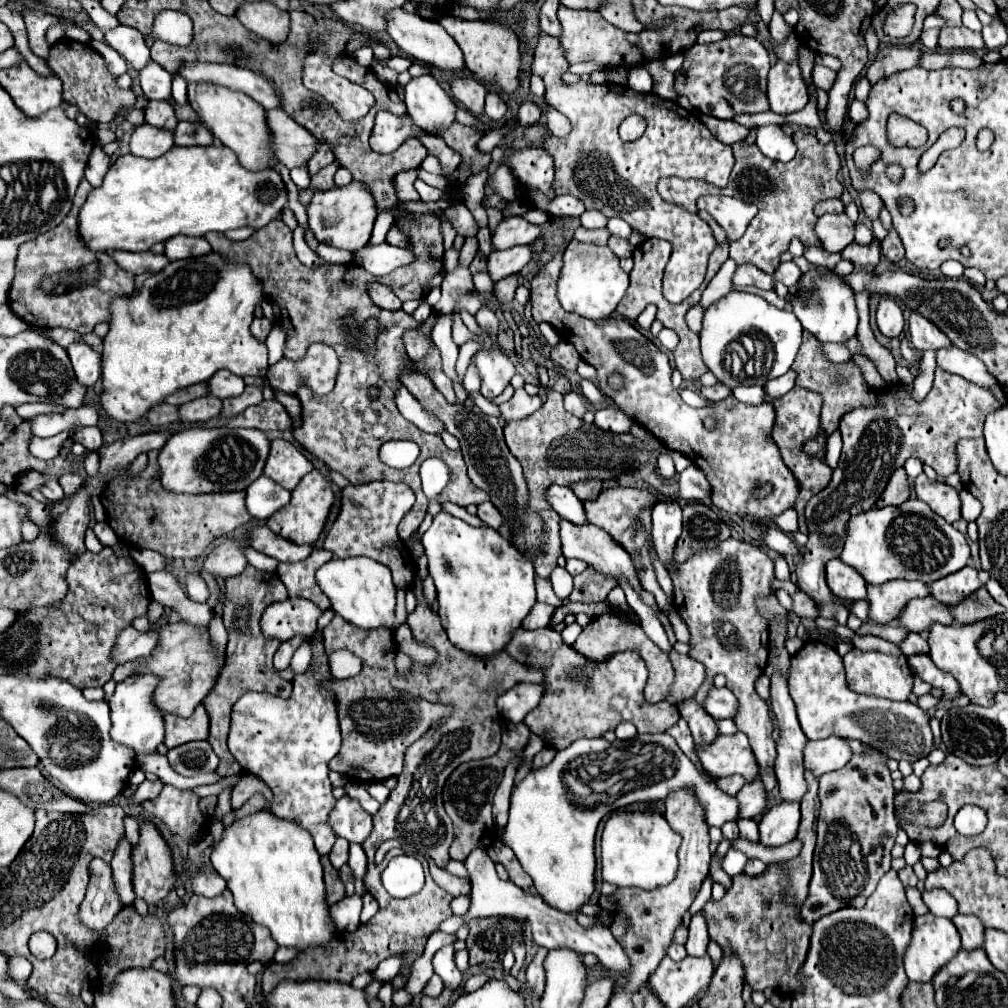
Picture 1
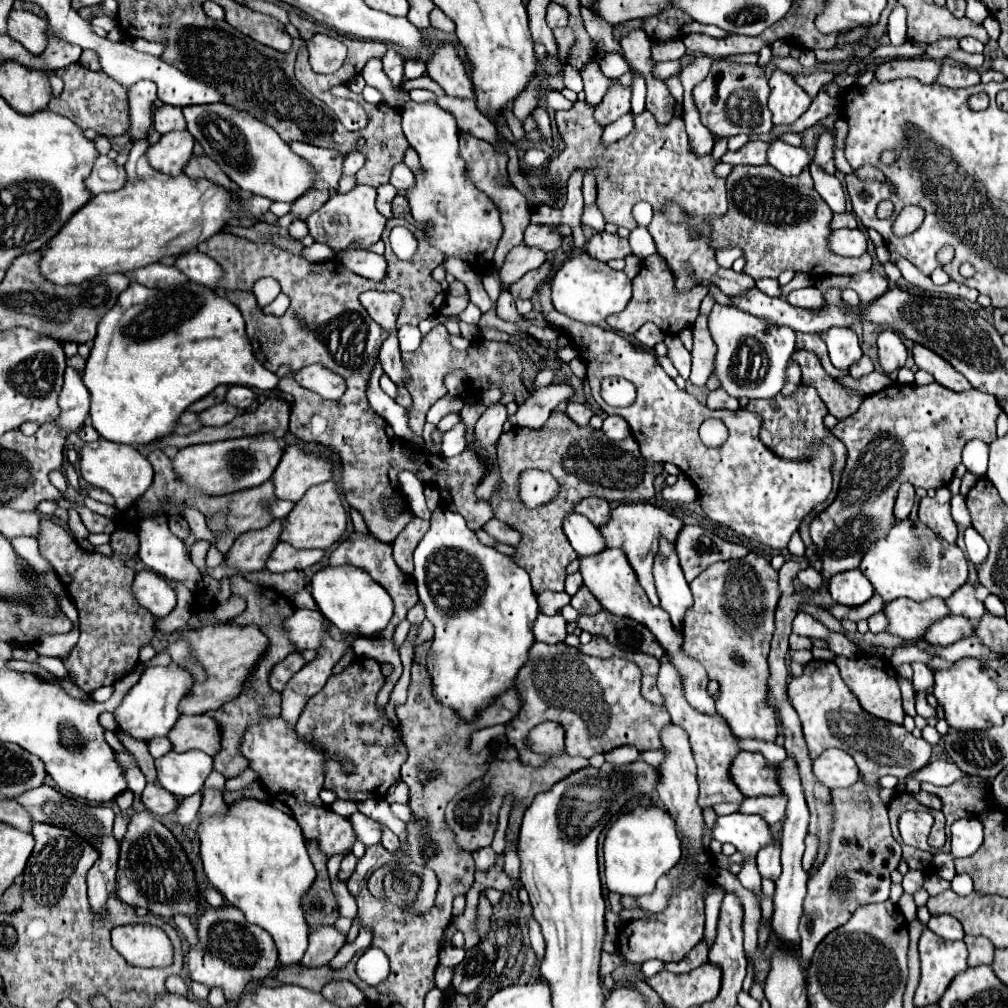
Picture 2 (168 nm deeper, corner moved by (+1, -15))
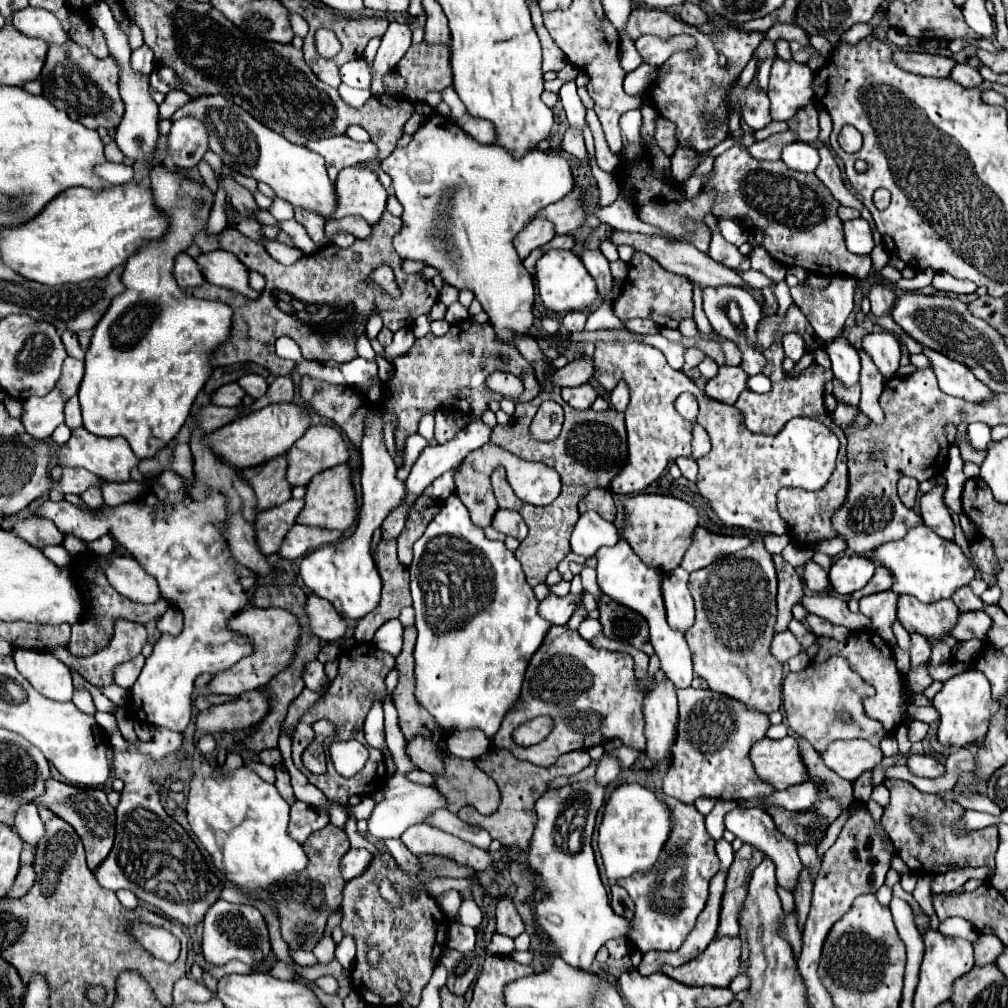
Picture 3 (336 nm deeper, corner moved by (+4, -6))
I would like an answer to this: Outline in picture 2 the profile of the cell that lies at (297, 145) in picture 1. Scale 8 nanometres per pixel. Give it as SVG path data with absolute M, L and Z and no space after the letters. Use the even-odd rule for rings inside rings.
M292 141L290 149L296 155L300 155L312 167L312 171L316 171L316 177L314 177L316 189L336 191L338 181L342 177L342 161L344 161L344 157L338 151L314 147L300 141Z

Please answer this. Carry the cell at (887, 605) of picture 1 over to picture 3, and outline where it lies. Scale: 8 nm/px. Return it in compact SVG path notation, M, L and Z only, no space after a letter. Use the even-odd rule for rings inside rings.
M901 596L897 618L907 630L917 630L927 638L943 638L957 624L959 610L953 600L923 604L913 596Z

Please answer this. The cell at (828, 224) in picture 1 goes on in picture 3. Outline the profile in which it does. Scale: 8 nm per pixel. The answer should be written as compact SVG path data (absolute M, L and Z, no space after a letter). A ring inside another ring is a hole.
M855 218L845 222L845 240L847 240L847 248L853 254L865 256L873 250L873 232L867 220L863 218Z

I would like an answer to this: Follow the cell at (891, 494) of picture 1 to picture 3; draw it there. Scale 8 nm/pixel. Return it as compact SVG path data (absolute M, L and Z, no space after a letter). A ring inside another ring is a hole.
M903 476L899 480L899 498L901 502L907 506L907 508L913 508L915 502L917 502L917 492L919 492L919 482L909 478L909 476Z

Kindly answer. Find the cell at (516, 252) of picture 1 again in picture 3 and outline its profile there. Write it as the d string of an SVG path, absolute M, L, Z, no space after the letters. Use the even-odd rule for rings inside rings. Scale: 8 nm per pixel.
M535 218L533 222L529 222L529 226L525 230L521 230L517 234L513 244L515 244L519 256L527 258L535 248L545 246L553 236L555 236L553 222L549 222L545 218Z

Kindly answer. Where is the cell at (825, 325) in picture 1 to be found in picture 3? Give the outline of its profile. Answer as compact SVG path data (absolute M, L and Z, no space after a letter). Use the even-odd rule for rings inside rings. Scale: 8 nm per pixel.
M835 338L827 346L831 364L833 364L833 374L843 386L855 386L859 384L859 374L861 374L861 360L857 350L845 340L845 338Z

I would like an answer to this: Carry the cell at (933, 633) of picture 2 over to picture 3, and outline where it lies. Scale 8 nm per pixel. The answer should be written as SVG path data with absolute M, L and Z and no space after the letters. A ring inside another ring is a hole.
M983 610L981 612L963 612L963 614L959 614L959 622L951 630L951 636L955 636L959 642L965 642L971 638L981 640L991 626L993 626L993 620Z

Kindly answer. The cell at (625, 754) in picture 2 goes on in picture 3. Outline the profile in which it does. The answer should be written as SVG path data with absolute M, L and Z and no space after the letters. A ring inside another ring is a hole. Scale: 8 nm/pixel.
M603 758L601 764L599 764L599 768L597 768L595 780L597 780L597 784L607 786L609 782L613 782L617 778L619 772L621 772L621 768L617 766L617 760L615 758Z

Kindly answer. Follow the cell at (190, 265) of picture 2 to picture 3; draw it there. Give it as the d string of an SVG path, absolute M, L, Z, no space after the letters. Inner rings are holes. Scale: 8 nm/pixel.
M215 250L209 254L201 254L197 258L207 282L215 284L215 286L223 286L227 290L233 290L237 294L243 294L251 300L255 300L259 296L259 292L255 292L249 286L249 270L247 266L233 254L225 252L225 250Z

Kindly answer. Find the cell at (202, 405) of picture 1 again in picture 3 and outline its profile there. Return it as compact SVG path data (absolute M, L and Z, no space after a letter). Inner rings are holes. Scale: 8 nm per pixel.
M231 382L231 384L225 384L219 390L215 390L211 402L217 404L217 406L229 406L229 408L231 406L241 406L245 394L247 392L241 390L241 386L237 382Z

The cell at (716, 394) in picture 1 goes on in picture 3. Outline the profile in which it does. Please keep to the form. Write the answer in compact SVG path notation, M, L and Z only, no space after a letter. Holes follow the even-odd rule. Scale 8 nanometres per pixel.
M721 366L719 374L705 386L705 394L723 404L735 404L739 394L747 390L747 374L739 366Z

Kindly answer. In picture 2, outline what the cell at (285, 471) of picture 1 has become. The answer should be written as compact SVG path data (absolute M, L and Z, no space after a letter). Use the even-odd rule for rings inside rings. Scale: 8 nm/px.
M286 447L284 455L272 475L274 495L292 503L300 501L304 493L318 483L330 479L330 461L300 451L298 447Z

